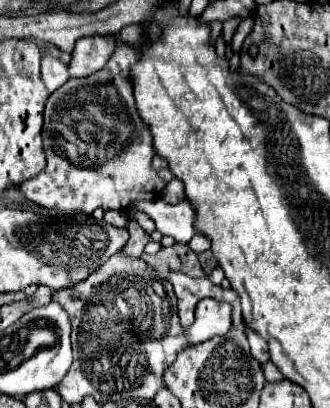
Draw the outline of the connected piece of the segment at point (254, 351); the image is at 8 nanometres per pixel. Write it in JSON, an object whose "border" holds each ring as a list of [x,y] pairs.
{"border":[[[245,327],[245,333],[247,333],[247,339],[251,343],[251,355],[263,365],[269,361],[269,349],[267,349],[267,343],[261,339],[261,335],[253,333],[251,327]]]}

